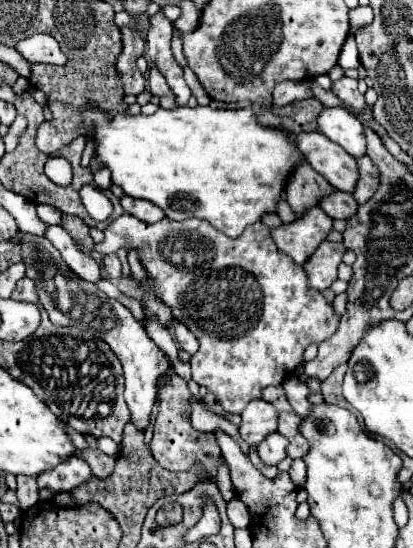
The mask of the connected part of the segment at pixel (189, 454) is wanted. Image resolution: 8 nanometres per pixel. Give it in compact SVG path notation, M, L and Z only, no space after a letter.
M163 373L157 381L157 385L159 385L159 395L157 395L159 413L157 413L157 419L153 425L151 453L161 463L161 467L165 467L167 471L187 471L195 463L199 463L203 469L203 481L215 481L217 467L223 463L223 455L221 455L221 449L217 445L217 437L215 437L215 433L197 431L191 425L189 417L183 417L183 413L187 411L187 407L191 403L189 387L177 373L171 373L169 381L163 383L165 375L167 373Z

